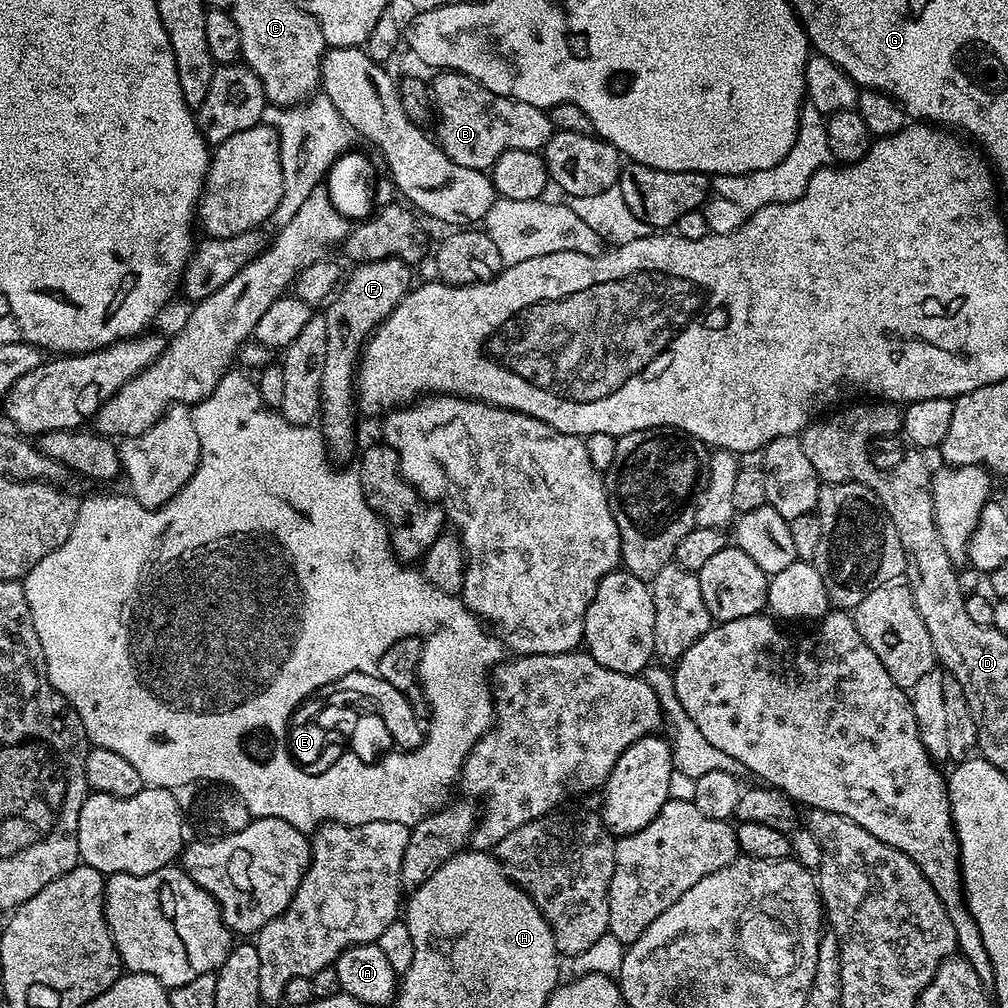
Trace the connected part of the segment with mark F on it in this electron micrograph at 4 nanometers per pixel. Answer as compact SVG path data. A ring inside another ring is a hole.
M398 256L385 260L366 260L355 265L352 273L347 273L338 291L327 301L322 315L326 322L326 366L322 370L320 387L320 410L318 427L329 453L344 460L356 448L356 370L360 354L368 343L376 327L383 322L402 302L402 298L413 287L409 261Z

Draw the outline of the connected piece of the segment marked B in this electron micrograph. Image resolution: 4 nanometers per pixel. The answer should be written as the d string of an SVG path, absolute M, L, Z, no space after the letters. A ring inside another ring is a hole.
M444 70L437 76L430 84L434 93L434 136L440 149L458 166L488 170L506 150L540 152L550 142L554 129L545 109L494 94L462 72Z

